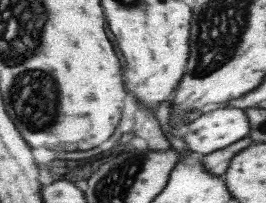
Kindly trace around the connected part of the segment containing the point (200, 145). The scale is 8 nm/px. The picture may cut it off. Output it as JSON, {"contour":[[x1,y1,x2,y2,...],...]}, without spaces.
{"contour":[[225,108,205,112,185,126,183,140,197,156,209,156,231,142,237,142,249,134,245,112,239,108]]}

